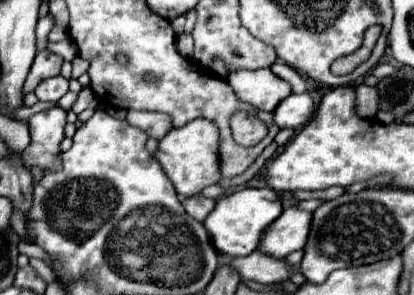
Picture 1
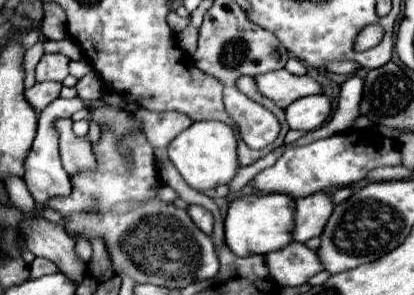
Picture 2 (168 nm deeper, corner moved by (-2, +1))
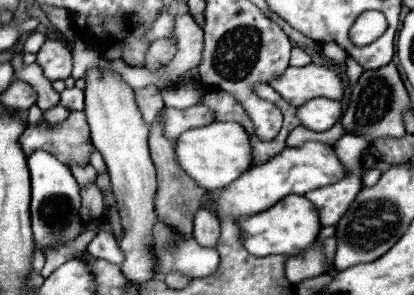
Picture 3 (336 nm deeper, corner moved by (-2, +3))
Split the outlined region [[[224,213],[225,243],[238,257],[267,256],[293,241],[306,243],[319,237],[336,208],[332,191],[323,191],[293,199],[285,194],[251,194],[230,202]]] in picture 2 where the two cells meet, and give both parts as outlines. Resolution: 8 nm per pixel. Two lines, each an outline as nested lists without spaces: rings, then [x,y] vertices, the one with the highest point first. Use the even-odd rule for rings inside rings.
[[[329,190],[297,199],[293,241],[305,244],[308,239],[321,236],[334,208],[336,204]]]
[[[251,194],[230,202],[224,213],[225,243],[238,257],[267,256],[293,242],[296,200],[285,194]]]

